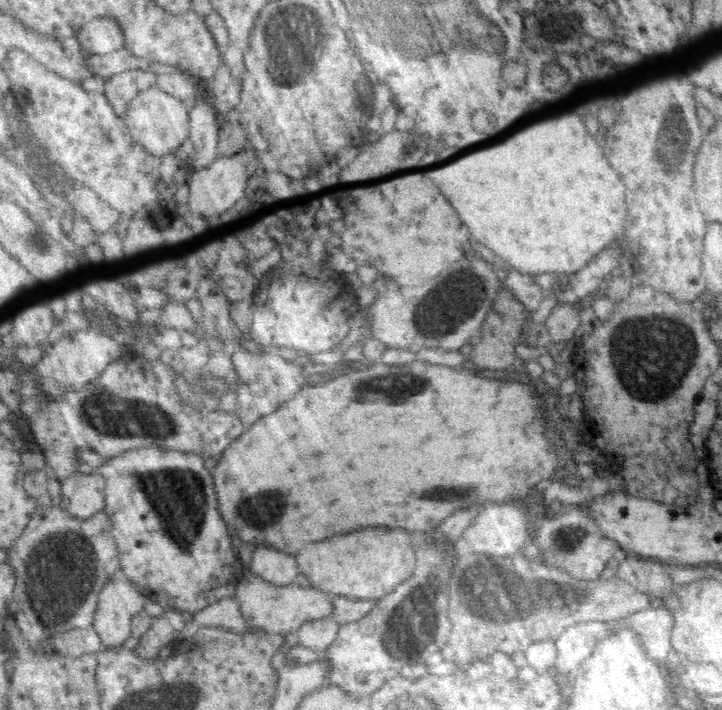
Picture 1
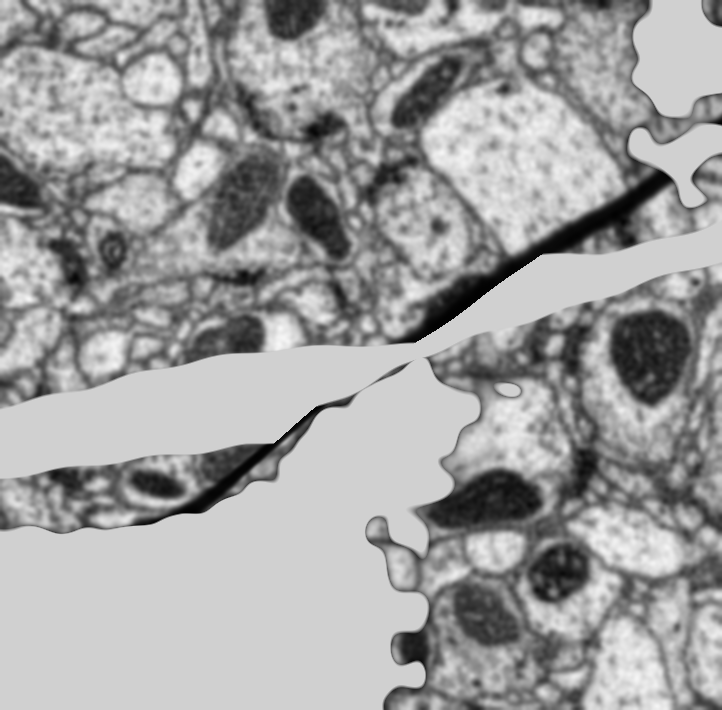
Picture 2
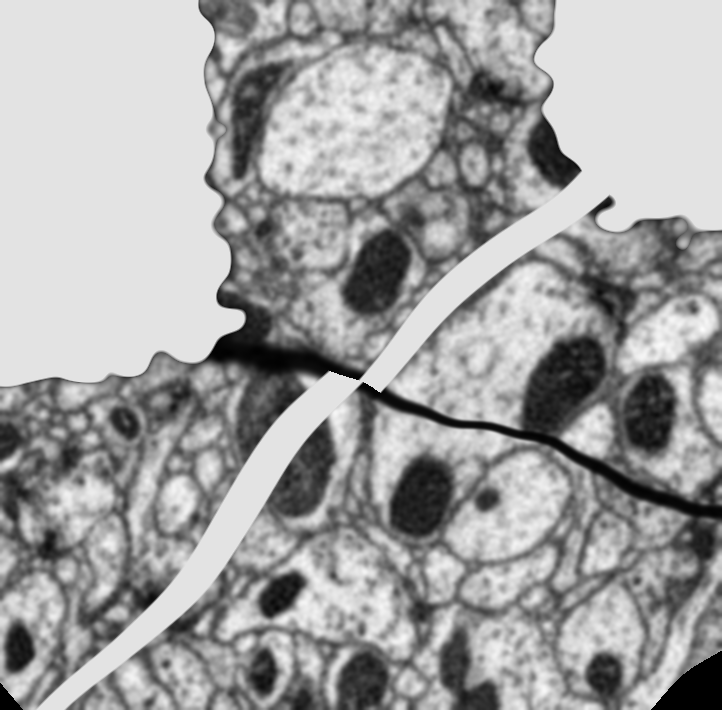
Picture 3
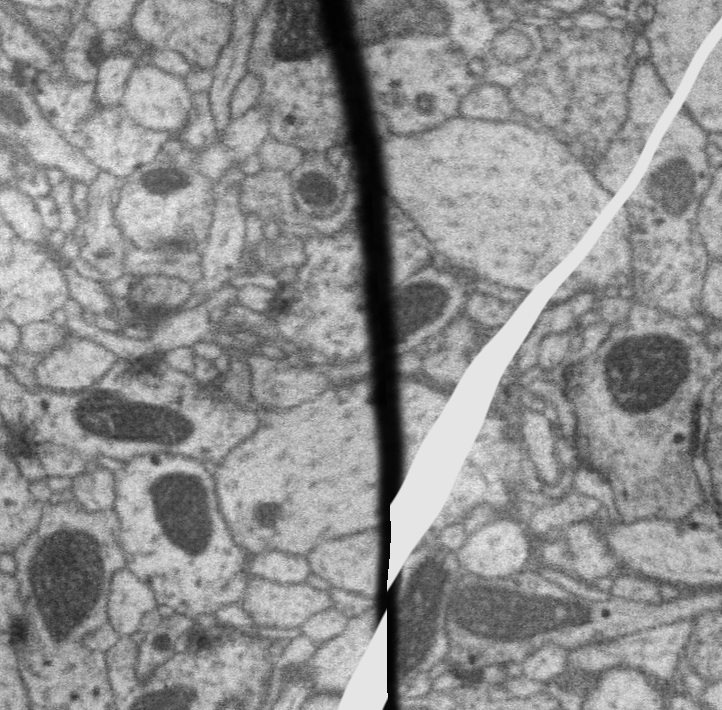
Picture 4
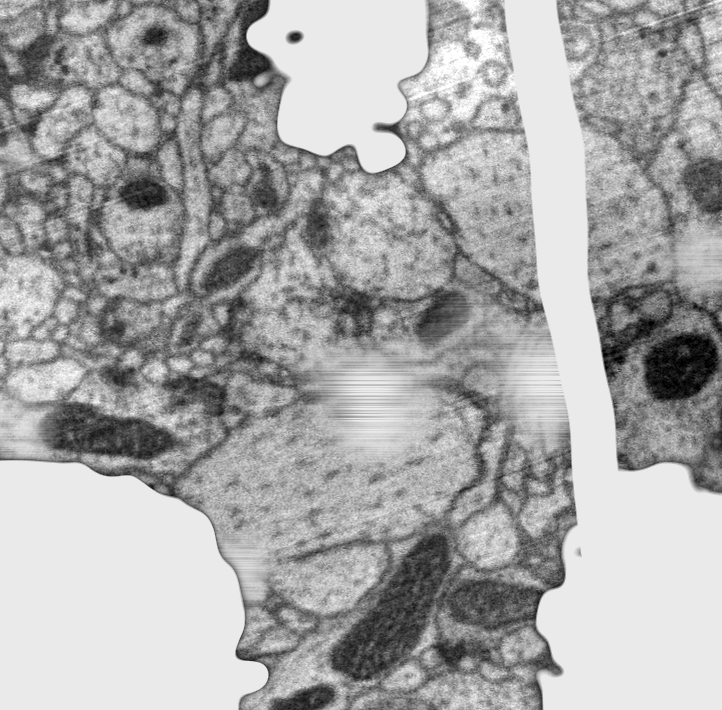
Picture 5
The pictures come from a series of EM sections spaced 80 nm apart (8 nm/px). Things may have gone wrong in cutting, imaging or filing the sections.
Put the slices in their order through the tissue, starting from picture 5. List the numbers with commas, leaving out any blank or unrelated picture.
5, 4, 1, 2, 3

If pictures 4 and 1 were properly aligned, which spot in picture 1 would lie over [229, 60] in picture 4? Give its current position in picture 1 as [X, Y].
[226, 88]

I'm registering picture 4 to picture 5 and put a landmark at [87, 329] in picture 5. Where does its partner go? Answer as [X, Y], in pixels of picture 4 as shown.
[107, 313]

